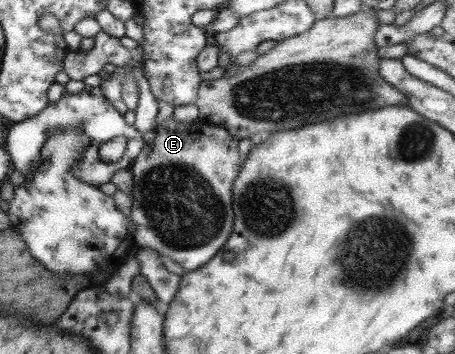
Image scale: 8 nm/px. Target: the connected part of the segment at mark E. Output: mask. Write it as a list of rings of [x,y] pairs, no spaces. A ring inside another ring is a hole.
[[[170,115],[157,127],[129,169],[134,181],[129,217],[134,231],[130,236],[139,249],[153,249],[158,255],[175,261],[185,272],[202,267],[219,252],[232,231],[230,191],[242,166],[236,147],[238,142],[223,127],[205,121],[178,123]]]

